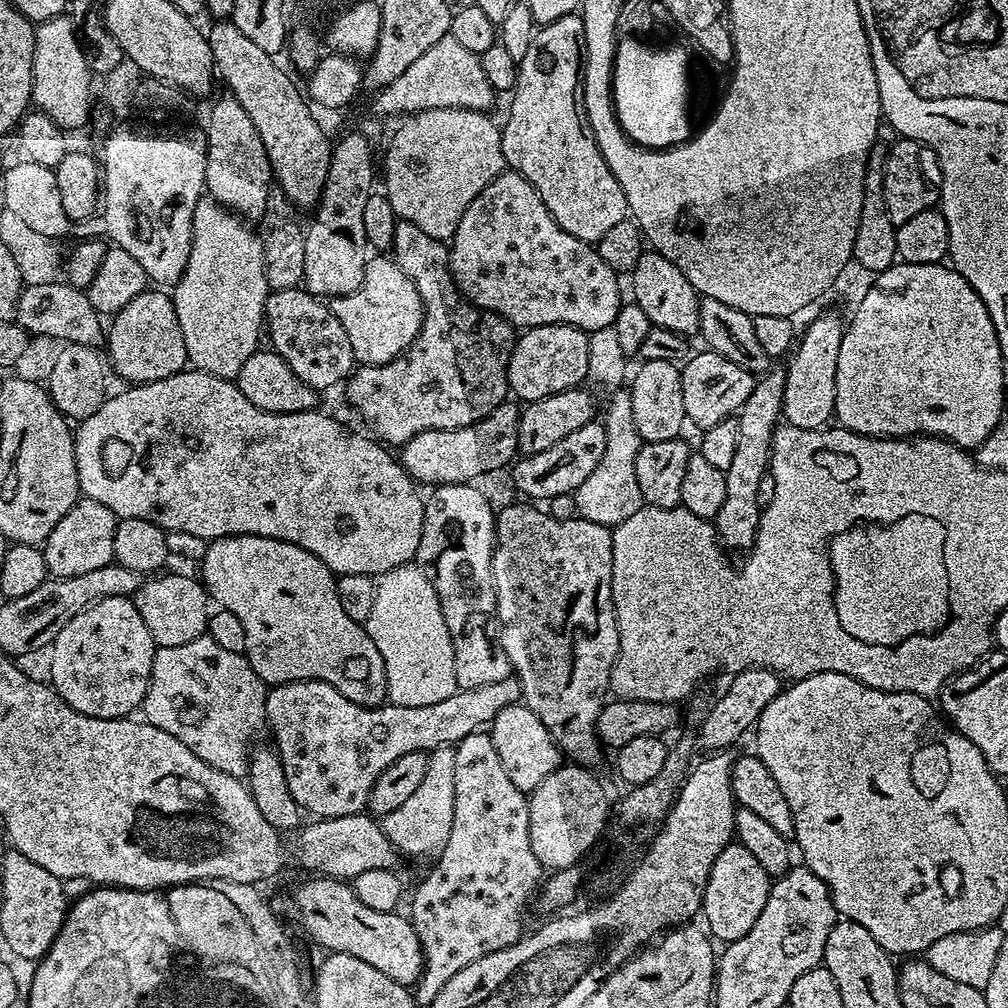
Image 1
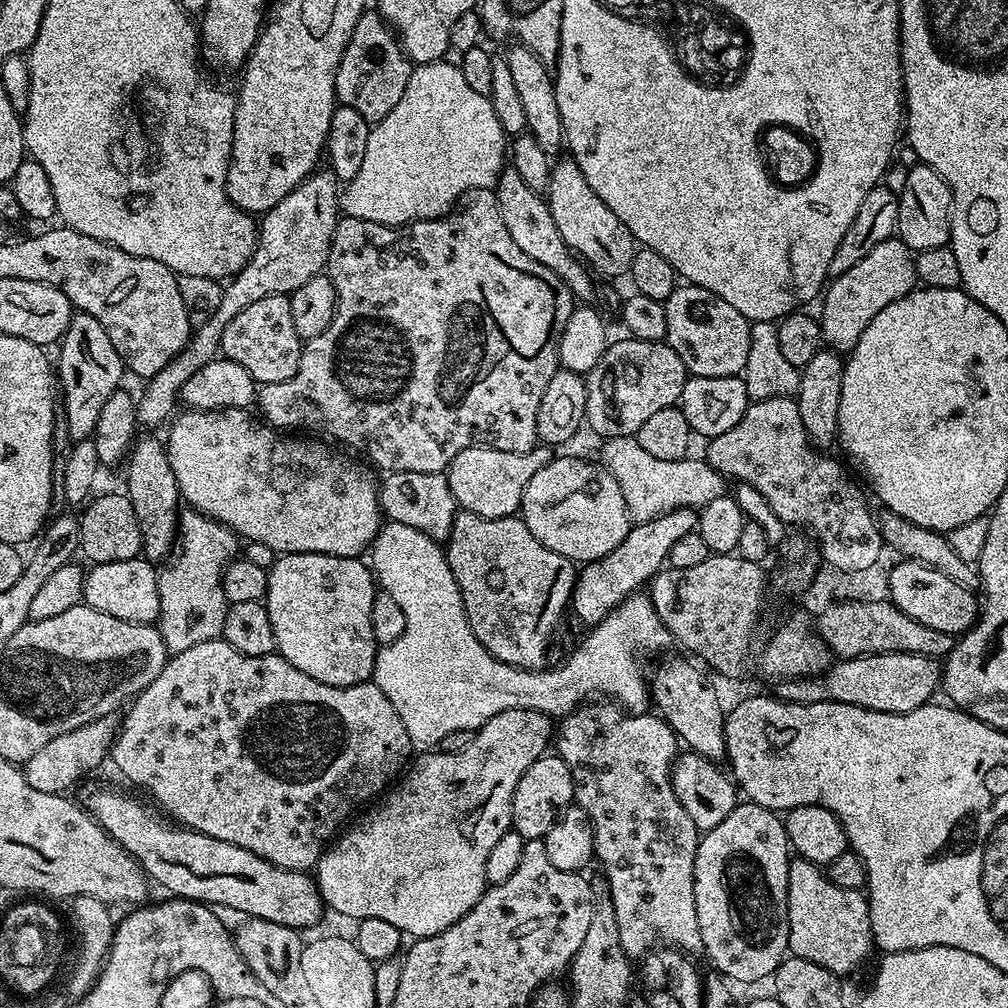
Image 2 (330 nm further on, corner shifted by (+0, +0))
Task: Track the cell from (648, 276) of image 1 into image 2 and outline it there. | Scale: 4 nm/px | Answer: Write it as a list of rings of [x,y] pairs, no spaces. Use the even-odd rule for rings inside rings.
[[[681,283],[671,294],[670,298],[663,301],[666,310],[666,342],[682,358],[685,368],[694,376],[706,378],[726,378],[727,376],[740,376],[746,366],[746,354],[750,354],[750,330],[752,324],[730,302],[722,302],[710,290],[702,290],[702,286]]]

